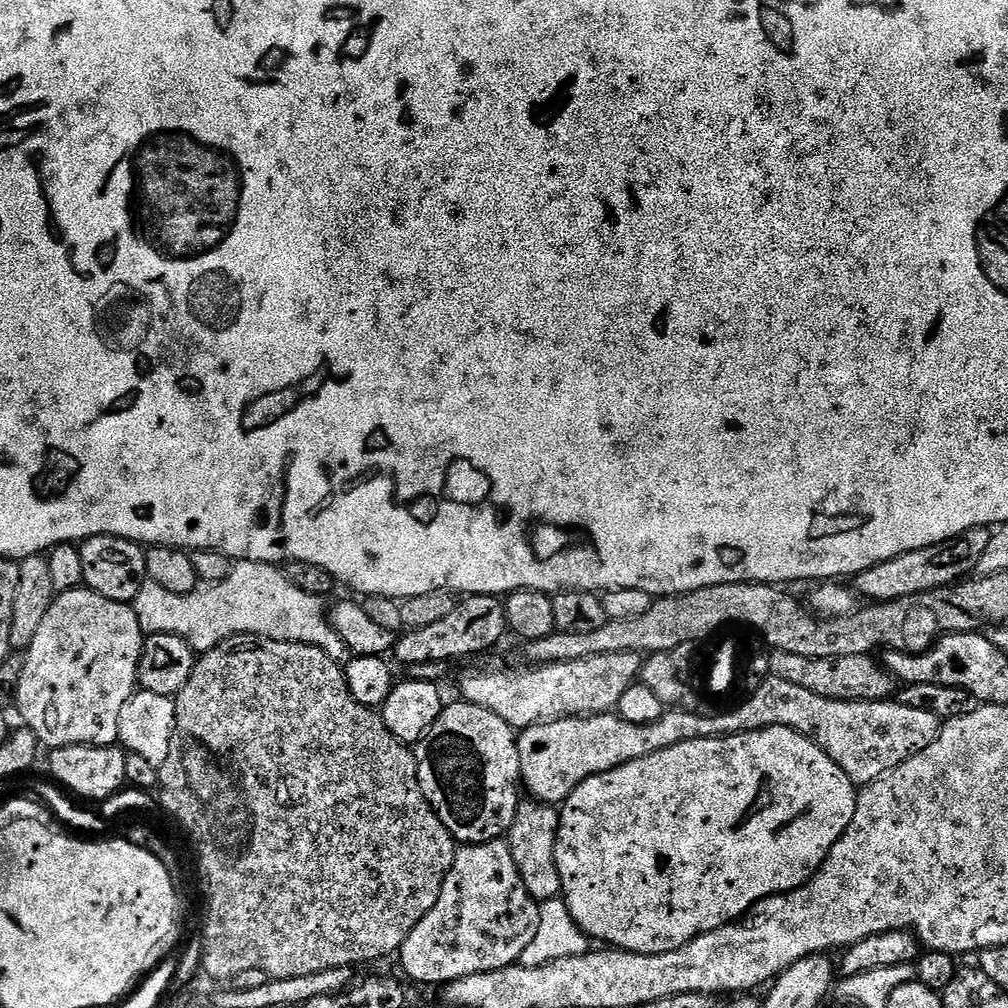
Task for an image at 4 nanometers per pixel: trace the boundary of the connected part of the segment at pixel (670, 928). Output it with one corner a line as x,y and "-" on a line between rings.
763,728
757,732
742,732
735,736
717,736
714,740
682,742
678,746
670,746
670,750
658,750
658,754
650,754
646,758
638,758
634,762
626,762
614,770
606,770
602,774
594,774
590,778
586,778
586,782
579,784
568,795
567,800
564,801
562,807
559,809
560,829
558,830
558,838
556,839
556,861
558,862
558,874
562,878
562,898
570,910
574,922
578,922
580,929
593,941
599,942
599,940
605,940
608,943
605,945
611,946
613,949
622,952
637,952
643,956
646,954
666,954
670,950
678,950
682,946
686,946
686,942
690,942
710,930
718,930
724,924
739,921
745,914
751,913
752,907
758,901
764,900
768,896
776,896
780,892
792,892
796,888
802,887
822,867
825,858
830,854
830,850
838,842
838,838
842,838
842,834
850,826
850,822
854,818
857,795
857,785
853,784
852,779
813,740
808,740
801,732
795,732
789,728

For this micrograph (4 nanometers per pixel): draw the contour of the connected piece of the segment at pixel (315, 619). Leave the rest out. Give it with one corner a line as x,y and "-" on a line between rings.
242,560
233,563
231,574
222,582
198,586
190,594
170,594
158,582
147,579
131,606
140,629
148,636
174,634
198,654
209,652
232,636
264,636
278,642
309,644
340,662
349,650
332,629
330,612
324,604
321,597
298,590
287,571
277,565

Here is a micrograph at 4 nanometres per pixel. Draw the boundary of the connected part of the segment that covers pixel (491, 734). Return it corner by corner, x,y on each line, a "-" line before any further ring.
449,703
415,745
420,789
461,845
507,837
522,803
517,729
477,704

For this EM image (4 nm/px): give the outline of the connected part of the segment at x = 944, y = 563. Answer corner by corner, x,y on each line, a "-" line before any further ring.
986,528
966,530
966,534
958,534
941,544
922,546
922,550
910,550
906,554
898,554
898,558
890,558
878,566
870,566
870,570
862,570
854,577
854,588
865,601
885,604
898,598
910,598
914,594
933,592
939,588
951,588
966,581
975,573
978,562
982,562
982,554
986,554
986,545
990,542
992,532

